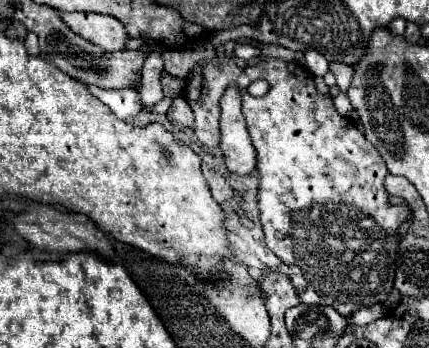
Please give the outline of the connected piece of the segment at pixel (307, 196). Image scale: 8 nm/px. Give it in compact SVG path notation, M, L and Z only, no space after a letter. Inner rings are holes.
M213 57L193 67L185 99L195 113L195 135L207 147L219 145L219 99L231 83L239 87L241 111L257 151L257 205L267 247L289 267L289 277L301 303L331 305L341 315L383 303L393 289L399 243L397 227L409 217L409 211L407 207L389 203L389 193L383 185L389 171L381 155L359 129L351 129L347 119L337 113L331 95L319 95L312 73L299 63L285 63L281 59L263 59L253 67L241 69L231 57ZM257 79L269 83L269 93L263 97L253 97L247 91Z

